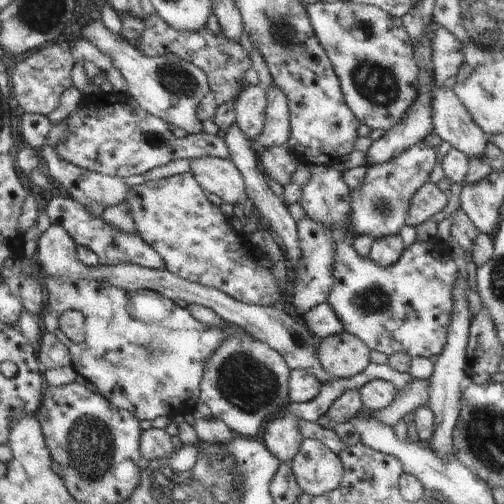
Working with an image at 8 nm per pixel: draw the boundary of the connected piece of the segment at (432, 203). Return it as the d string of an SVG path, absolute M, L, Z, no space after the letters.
M429 182L411 200L413 200L413 204L411 204L411 212L407 218L407 226L419 226L421 222L425 222L429 218L433 220L433 216L447 206L449 194L445 194L441 188L437 188L435 184Z

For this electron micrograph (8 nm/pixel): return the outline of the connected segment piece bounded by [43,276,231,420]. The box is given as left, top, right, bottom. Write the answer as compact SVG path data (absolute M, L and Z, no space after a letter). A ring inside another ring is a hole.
M43 276L43 282L49 290L45 330L59 336L59 340L71 348L75 370L95 384L99 394L117 408L133 412L139 420L155 420L159 416L191 418L193 408L201 402L205 364L231 336L229 328L209 328L197 320L189 308L181 308L169 296L151 290L129 292L87 278L73 284L63 282L59 276ZM71 308L85 316L85 340L81 344L71 342L59 328L59 316Z

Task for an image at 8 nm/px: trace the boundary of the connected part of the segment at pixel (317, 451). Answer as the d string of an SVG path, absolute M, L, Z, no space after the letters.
M303 440L301 450L291 466L303 492L317 498L339 490L347 470L343 458L321 440Z

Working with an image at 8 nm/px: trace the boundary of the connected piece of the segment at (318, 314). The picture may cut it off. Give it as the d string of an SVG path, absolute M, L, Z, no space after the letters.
M329 302L327 304L319 304L311 312L307 312L305 314L305 324L321 340L331 338L331 336L339 336L339 334L343 334L347 330L343 318L339 318L339 312Z

